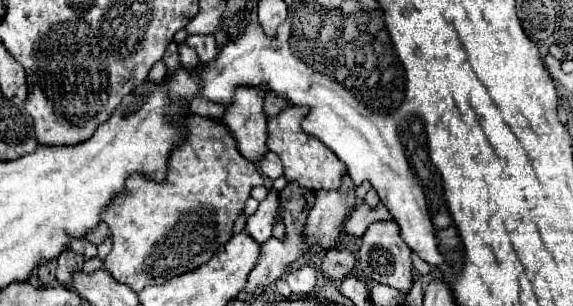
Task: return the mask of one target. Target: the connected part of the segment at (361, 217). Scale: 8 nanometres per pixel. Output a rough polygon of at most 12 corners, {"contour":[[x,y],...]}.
{"contour":[[382,202],[360,204],[346,220],[346,234],[362,236],[376,220],[392,220]]}

